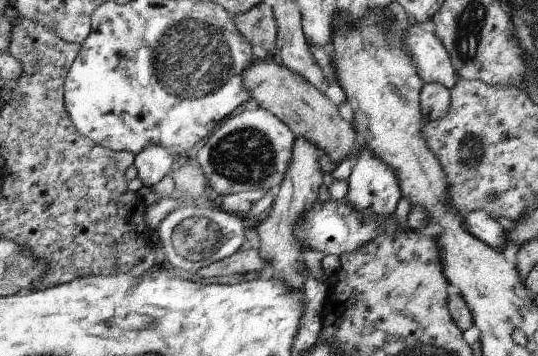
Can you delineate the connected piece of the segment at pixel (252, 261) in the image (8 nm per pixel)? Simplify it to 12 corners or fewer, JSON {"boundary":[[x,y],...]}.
{"boundary":[[238,251],[196,273],[200,278],[260,272],[260,252]]}

